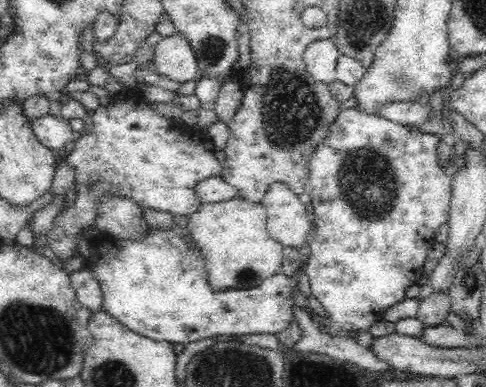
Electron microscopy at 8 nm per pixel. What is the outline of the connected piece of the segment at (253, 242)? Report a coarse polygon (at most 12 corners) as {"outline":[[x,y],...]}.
{"outline":[[201,204],[189,233],[213,290],[281,270],[264,205]]}

